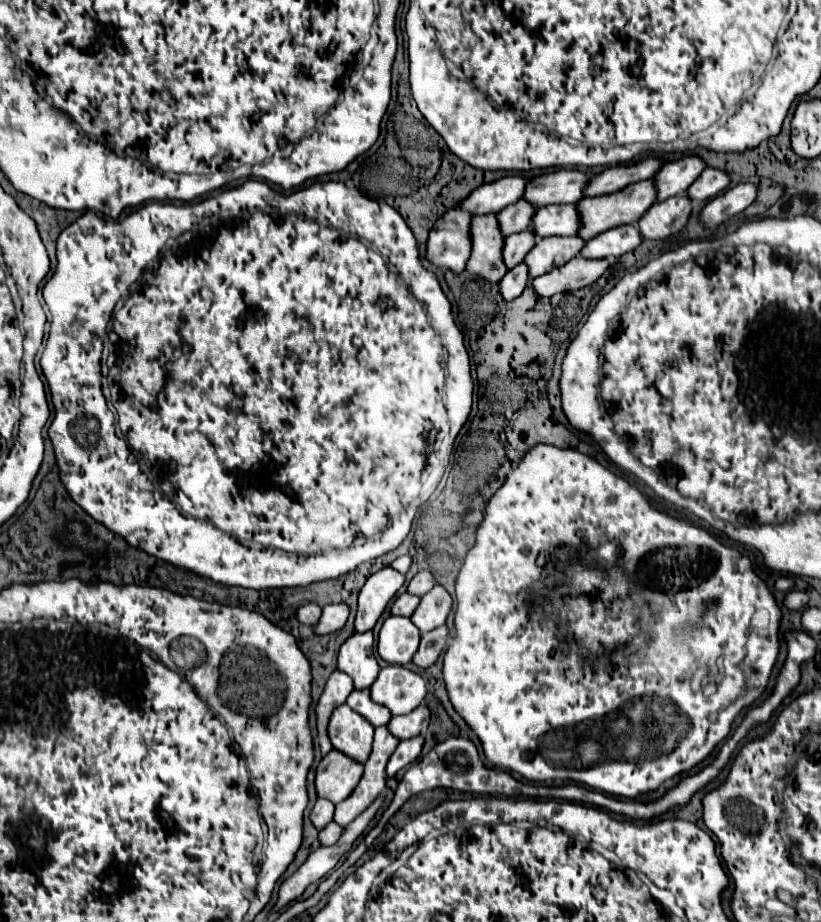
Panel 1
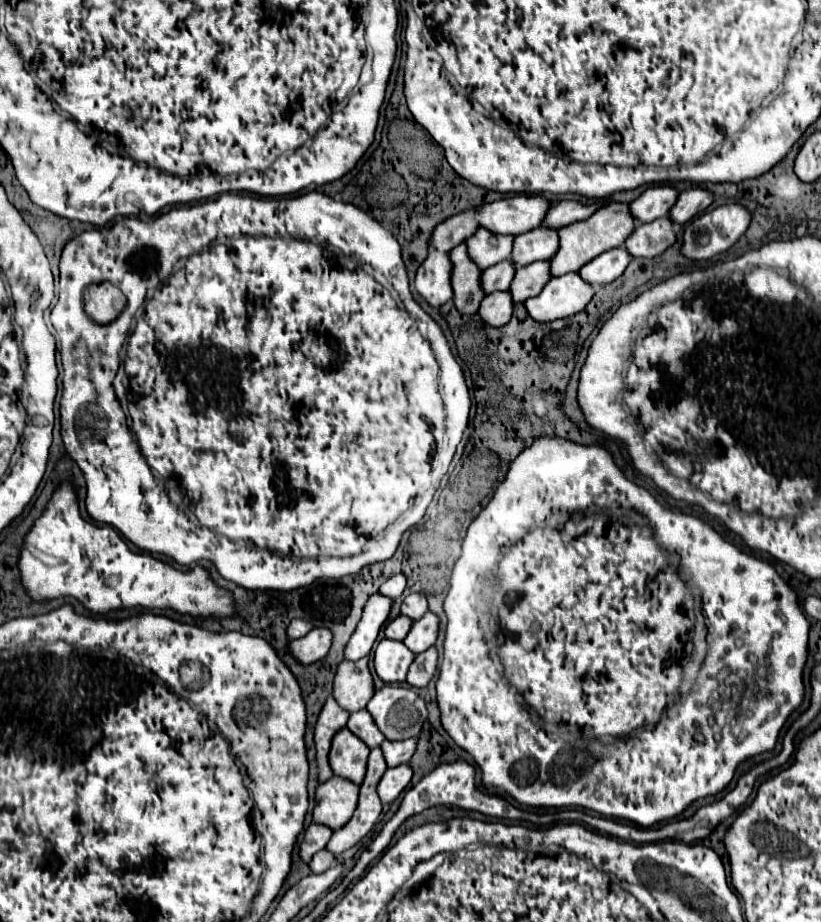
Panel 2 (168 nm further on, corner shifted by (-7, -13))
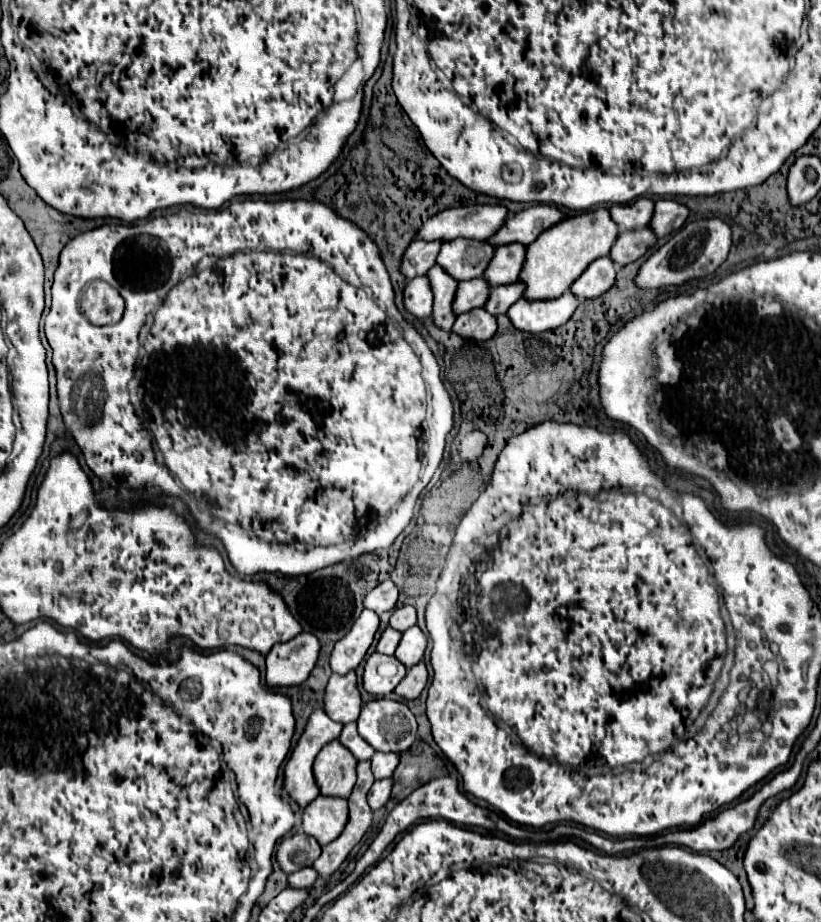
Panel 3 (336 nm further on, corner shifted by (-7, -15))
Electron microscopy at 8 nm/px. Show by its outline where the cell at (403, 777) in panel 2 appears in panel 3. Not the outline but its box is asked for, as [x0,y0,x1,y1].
[367,779,393,811]

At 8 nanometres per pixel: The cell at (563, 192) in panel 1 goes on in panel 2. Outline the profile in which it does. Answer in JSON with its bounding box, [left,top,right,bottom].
[475,195,551,235]

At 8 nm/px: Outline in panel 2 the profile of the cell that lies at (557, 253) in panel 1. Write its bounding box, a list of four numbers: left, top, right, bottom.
[509,261,551,303]

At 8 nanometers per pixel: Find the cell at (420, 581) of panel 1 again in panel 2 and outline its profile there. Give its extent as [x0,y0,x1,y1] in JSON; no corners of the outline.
[401,593,429,619]

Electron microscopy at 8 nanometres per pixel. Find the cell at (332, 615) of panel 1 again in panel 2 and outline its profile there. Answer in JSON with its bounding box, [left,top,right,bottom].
[289,627,333,665]

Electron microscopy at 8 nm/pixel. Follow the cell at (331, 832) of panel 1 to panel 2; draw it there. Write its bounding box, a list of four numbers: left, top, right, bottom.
[309,849,335,873]

